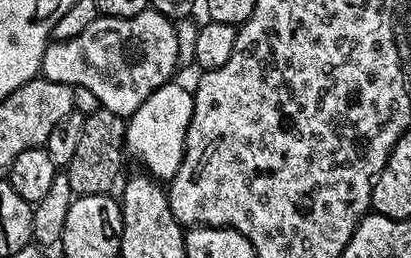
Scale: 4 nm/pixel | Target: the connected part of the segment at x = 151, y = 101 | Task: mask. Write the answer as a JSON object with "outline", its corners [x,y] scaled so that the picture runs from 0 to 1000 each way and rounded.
{"outline":[[[433,314],[392,329],[309,461],[307,597],[348,628],[345,659],[370,694],[414,702],[431,671],[445,620],[445,566],[460,500],[460,469],[470,453],[472,364],[455,353]]]}

